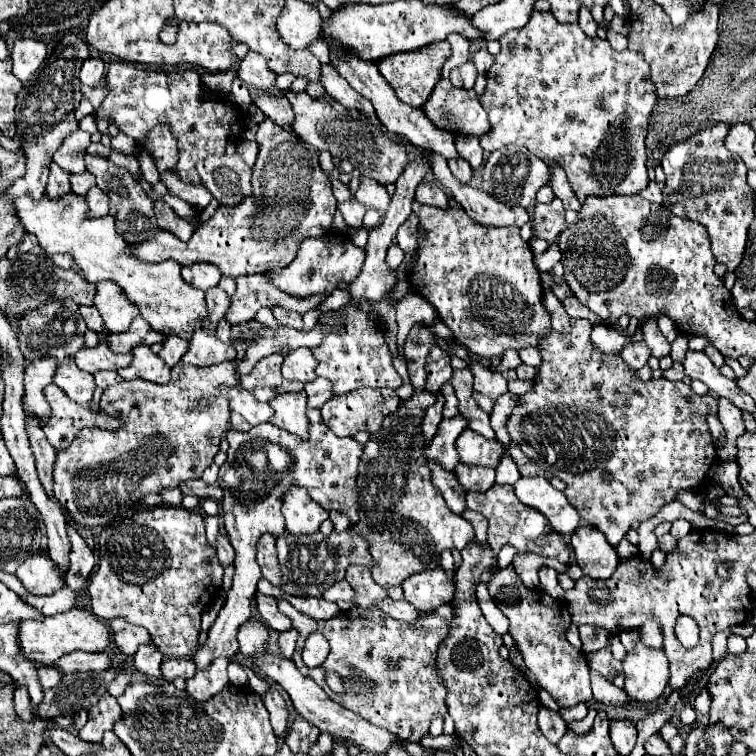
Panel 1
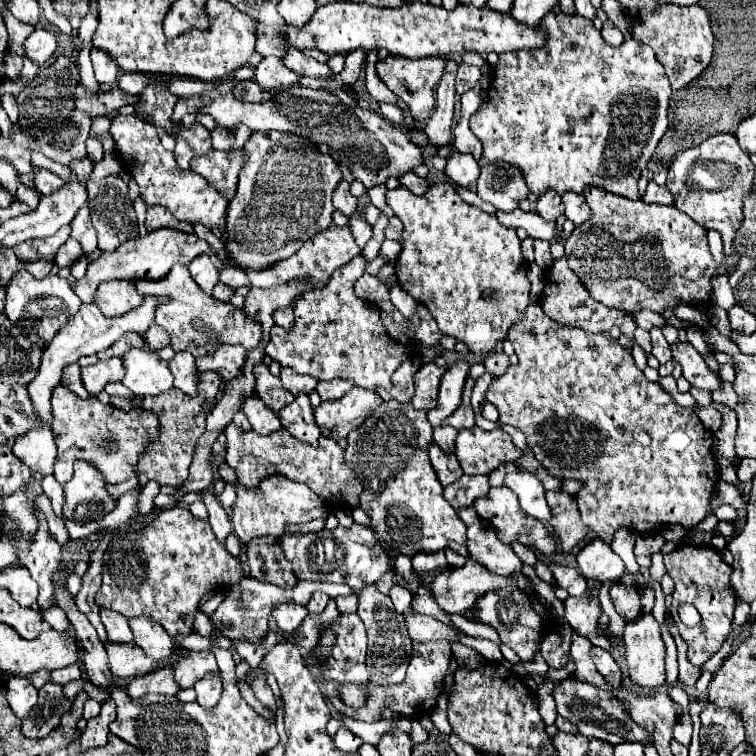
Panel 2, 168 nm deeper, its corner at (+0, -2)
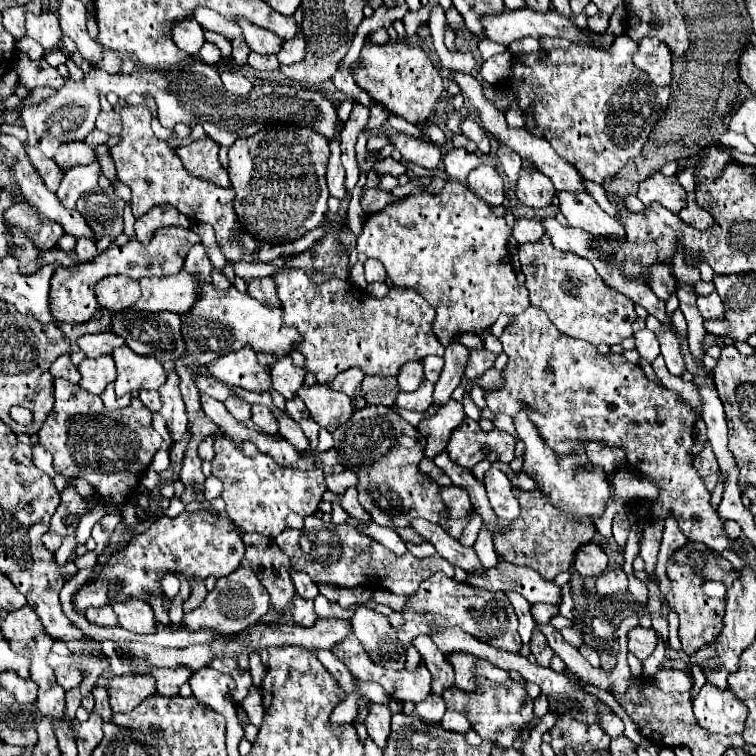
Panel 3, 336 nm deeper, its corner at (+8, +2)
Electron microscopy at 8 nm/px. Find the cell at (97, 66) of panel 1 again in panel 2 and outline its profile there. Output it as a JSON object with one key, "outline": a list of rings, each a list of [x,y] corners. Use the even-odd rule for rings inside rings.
{"outline":[[[92,49],[92,63],[94,63],[94,73],[96,73],[96,79],[98,83],[116,83],[118,77],[120,77],[120,67],[116,67],[116,61],[100,51],[100,49]]]}

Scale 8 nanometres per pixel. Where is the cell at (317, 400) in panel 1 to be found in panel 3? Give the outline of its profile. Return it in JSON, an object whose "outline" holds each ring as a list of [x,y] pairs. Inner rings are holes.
{"outline":[[[348,369],[348,371],[340,373],[340,375],[336,375],[332,379],[332,383],[328,383],[328,385],[330,385],[330,389],[342,391],[342,393],[346,393],[346,395],[350,395],[354,399],[356,397],[356,389],[358,389],[362,379],[364,379],[364,373],[360,369]]]}

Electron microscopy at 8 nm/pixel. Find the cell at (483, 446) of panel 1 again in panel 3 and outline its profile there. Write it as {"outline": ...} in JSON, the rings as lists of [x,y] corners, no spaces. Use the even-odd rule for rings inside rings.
{"outline":[[[466,417],[462,425],[452,431],[446,451],[450,459],[464,469],[472,469],[484,459],[510,463],[516,457],[516,439],[500,429],[484,433],[476,421]]]}

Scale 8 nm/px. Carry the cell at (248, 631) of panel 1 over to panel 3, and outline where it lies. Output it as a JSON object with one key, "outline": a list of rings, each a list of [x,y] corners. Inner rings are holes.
{"outline":[[[238,567],[230,575],[217,580],[214,591],[210,591],[200,607],[184,615],[184,625],[192,631],[198,629],[214,629],[216,633],[236,633],[252,623],[258,623],[270,611],[270,595],[264,591],[262,583],[254,575],[252,569]]]}

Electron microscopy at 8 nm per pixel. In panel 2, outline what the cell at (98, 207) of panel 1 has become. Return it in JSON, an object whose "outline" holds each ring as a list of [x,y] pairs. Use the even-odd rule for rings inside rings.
{"outline":[[[84,205],[84,207],[78,211],[78,215],[74,217],[70,237],[76,239],[76,241],[82,245],[84,253],[92,253],[92,251],[98,247],[98,243],[96,243],[96,229],[94,229],[92,223],[90,223],[90,211],[88,211],[86,205]]]}

